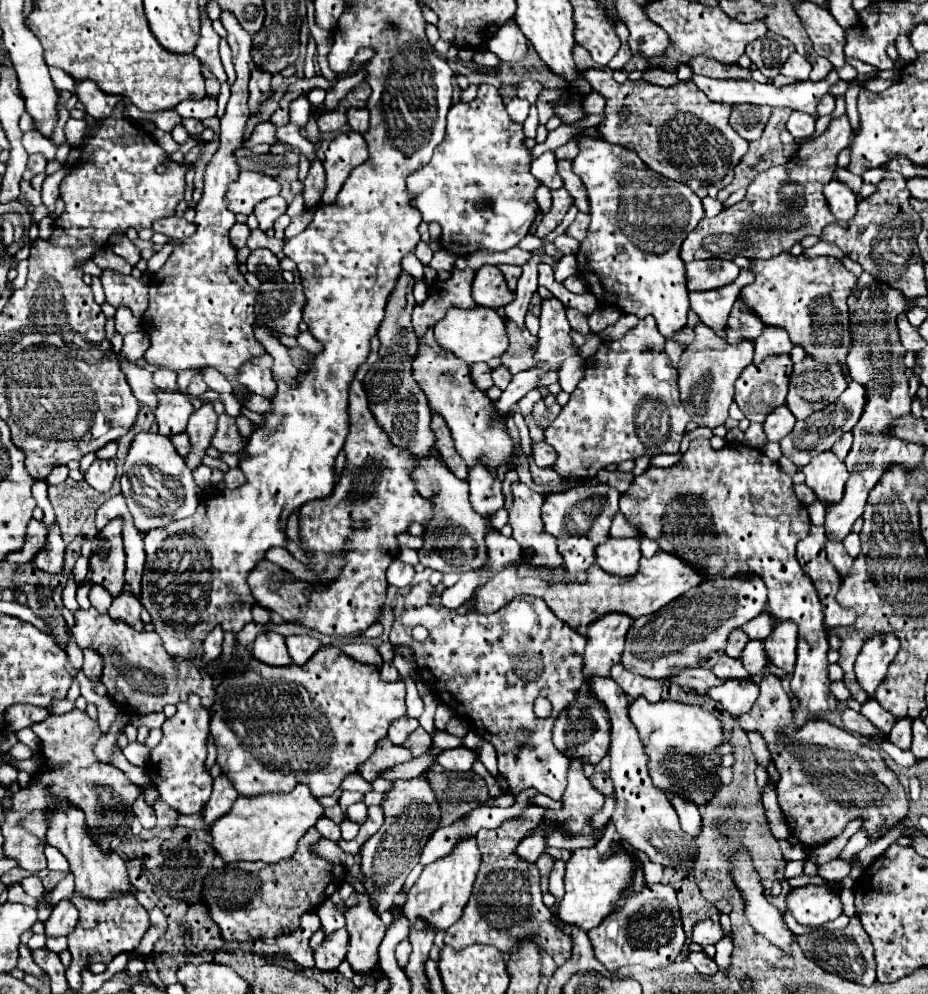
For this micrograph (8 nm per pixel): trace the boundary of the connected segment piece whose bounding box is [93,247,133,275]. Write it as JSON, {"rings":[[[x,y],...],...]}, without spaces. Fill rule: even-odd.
{"rings":[[[99,249],[95,255],[93,255],[93,261],[97,263],[97,267],[115,267],[115,269],[119,269],[121,273],[125,273],[125,275],[129,275],[131,273],[131,263],[127,261],[127,259],[123,259],[121,255],[117,255],[117,253],[113,253],[111,249]]]}

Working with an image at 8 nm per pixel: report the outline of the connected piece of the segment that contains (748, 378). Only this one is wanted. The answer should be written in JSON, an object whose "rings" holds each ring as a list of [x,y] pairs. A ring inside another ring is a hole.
{"rings":[[[789,353],[781,355],[769,355],[765,357],[759,365],[751,363],[749,367],[743,369],[741,377],[735,383],[735,401],[745,413],[749,421],[759,421],[763,423],[765,417],[775,409],[785,405],[785,395],[787,395],[787,385],[789,385],[789,375],[793,371],[793,361]]]}

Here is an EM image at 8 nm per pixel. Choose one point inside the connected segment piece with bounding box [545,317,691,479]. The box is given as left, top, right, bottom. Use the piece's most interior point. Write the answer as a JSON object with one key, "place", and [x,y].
{"place":[627,405]}

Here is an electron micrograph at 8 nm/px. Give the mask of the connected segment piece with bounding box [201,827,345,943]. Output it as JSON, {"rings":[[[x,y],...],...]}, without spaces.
{"rings":[[[311,827],[297,845],[297,851],[289,859],[279,863],[261,861],[241,861],[213,869],[203,879],[201,901],[209,911],[209,917],[219,927],[223,941],[227,943],[249,943],[261,937],[277,937],[291,933],[299,927],[299,917],[303,913],[317,911],[321,903],[345,883],[341,867],[311,855],[309,847],[319,841],[319,831]]]}

